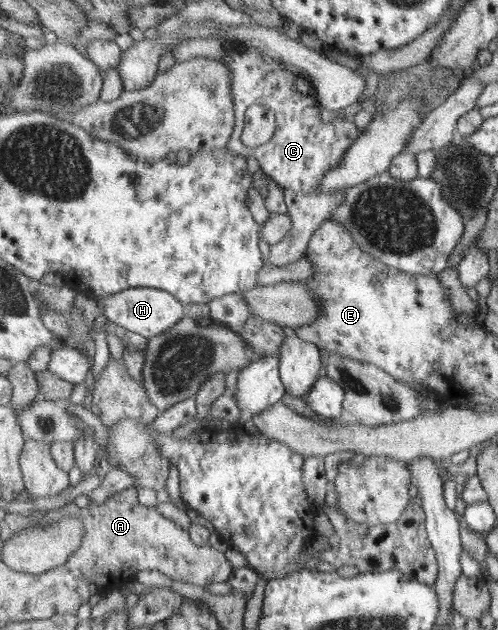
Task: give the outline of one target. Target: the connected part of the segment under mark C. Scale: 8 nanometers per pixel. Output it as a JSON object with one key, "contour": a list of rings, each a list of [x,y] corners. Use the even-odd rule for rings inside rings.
{"contour":[[[233,47],[230,56],[222,58],[233,73],[235,128],[228,150],[245,158],[252,155],[264,173],[283,189],[316,192],[326,174],[344,161],[346,151],[351,149],[361,131],[352,120],[345,118],[323,123],[317,88],[310,80],[298,74],[295,68],[282,64],[280,60],[262,56],[261,53],[258,47]],[[254,104],[270,107],[276,113],[277,121],[272,140],[258,148],[247,147],[242,139],[246,112]]]}

